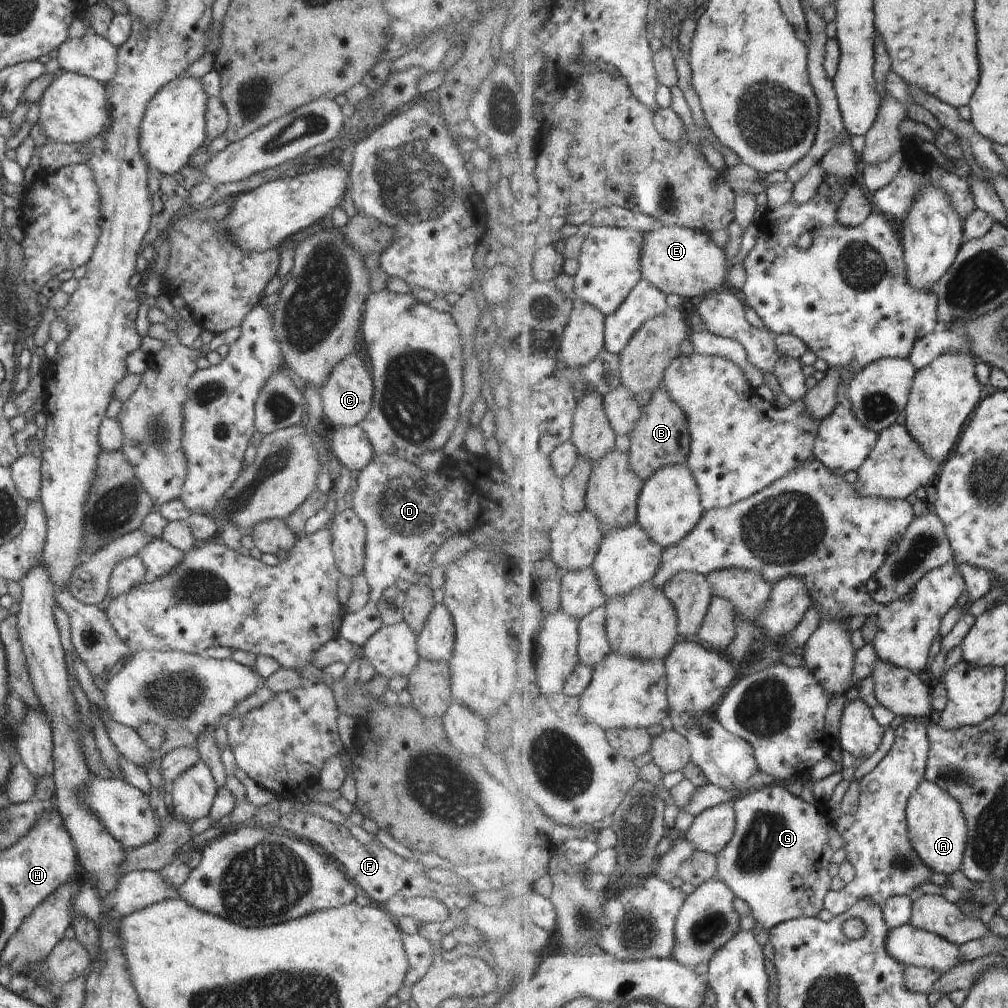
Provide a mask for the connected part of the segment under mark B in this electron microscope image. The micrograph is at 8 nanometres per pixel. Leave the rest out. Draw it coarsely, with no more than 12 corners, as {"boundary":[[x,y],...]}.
{"boundary":[[665,385],[630,435],[630,464],[648,481],[687,464],[690,416]]}

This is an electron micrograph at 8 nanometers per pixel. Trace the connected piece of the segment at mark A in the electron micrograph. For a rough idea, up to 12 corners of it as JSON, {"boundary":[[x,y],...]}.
{"boundary":[[926,779],[910,798],[910,838],[934,872],[963,871],[961,802]]}

